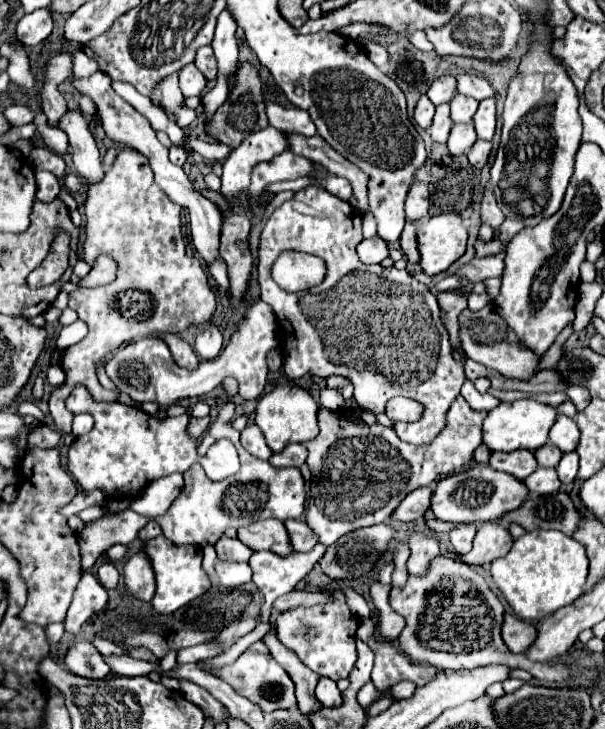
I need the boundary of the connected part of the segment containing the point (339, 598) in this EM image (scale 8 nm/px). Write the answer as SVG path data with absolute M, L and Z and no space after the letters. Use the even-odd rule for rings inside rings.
M334 592L334 602L312 608L296 608L290 612L282 612L276 618L276 634L286 648L294 650L298 658L318 676L326 678L348 678L350 670L356 662L356 628L358 618L350 612L346 598L340 592Z

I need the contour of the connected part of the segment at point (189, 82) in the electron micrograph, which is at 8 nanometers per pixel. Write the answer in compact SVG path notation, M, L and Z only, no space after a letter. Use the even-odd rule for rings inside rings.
M188 64L180 70L180 90L182 94L188 98L188 96L200 96L206 88L206 76L194 66L194 64Z

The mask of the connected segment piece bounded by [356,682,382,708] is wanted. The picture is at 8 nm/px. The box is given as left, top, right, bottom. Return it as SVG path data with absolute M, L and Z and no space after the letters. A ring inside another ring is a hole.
M368 682L368 684L364 684L360 690L358 690L358 694L356 694L356 698L358 698L358 702L366 708L366 706L370 706L374 700L378 700L382 694L374 688L374 684L372 682Z

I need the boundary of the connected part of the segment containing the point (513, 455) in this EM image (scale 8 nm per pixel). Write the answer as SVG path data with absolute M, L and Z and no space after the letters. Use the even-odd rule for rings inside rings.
M530 450L492 452L490 468L518 476L518 480L526 480L536 470L536 458L534 458L534 452L530 452Z

